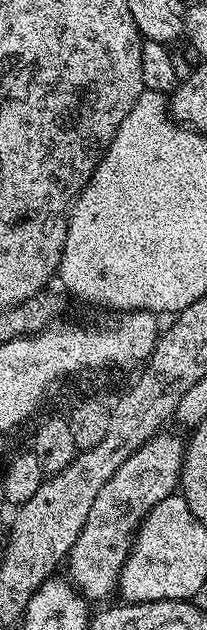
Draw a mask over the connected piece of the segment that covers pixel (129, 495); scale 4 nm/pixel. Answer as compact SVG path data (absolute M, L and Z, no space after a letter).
M169 431L158 432L139 450L135 450L135 454L131 454L131 458L127 458L127 462L123 462L123 466L119 466L119 470L115 470L111 478L107 478L107 486L99 490L95 503L91 505L91 514L87 514L87 522L83 522L83 530L79 538L75 538L75 544L71 546L67 557L68 579L86 601L105 600L109 595L117 592L117 580L121 576L121 568L129 557L129 550L133 547L133 537L136 536L141 523L154 506L163 502L163 498L174 495L178 491L181 464L185 460L186 441L180 440L175 433Z

